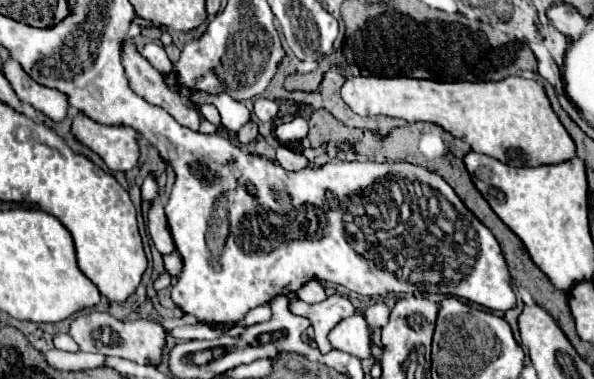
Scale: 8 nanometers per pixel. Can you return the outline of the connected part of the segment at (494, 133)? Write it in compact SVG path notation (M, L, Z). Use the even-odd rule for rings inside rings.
M510 76L500 82L434 82L434 80L412 80L412 78L348 78L342 86L342 100L360 116L384 114L402 118L406 122L432 122L442 126L452 136L468 142L474 152L492 156L508 166L542 166L562 164L576 156L576 146L566 128L554 114L544 88L530 78Z

